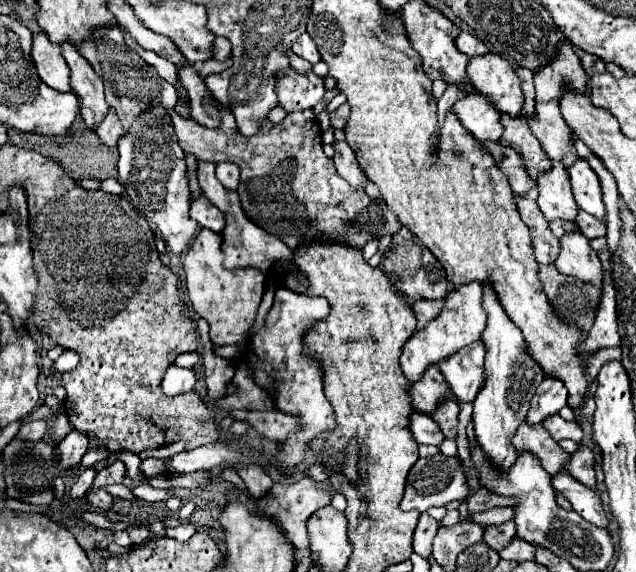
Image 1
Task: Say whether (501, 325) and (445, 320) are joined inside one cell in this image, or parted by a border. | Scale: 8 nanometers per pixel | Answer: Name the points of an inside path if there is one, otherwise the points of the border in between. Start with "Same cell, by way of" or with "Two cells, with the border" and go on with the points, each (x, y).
Two cells, with the border (481, 340), (482, 331), (486, 328), (487, 321), (486, 312), (482, 307), (482, 284)

